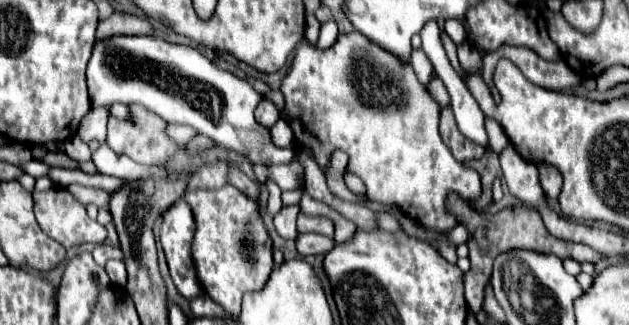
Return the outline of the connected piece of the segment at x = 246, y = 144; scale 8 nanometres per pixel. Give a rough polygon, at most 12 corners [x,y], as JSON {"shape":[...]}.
{"shape":[[155,36],[93,46],[93,106],[137,102],[289,164],[247,80]]}

